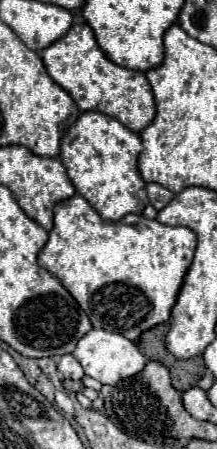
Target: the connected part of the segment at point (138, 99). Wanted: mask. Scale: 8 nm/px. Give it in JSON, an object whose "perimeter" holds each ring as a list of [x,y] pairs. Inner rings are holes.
{"perimeter":[[[73,24],[63,38],[55,40],[41,52],[41,60],[49,76],[65,92],[69,92],[69,96],[75,100],[81,112],[103,112],[107,116],[117,118],[133,132],[141,132],[153,122],[155,102],[147,78],[143,76],[143,72],[135,72],[113,64],[97,46],[89,24]]]}

